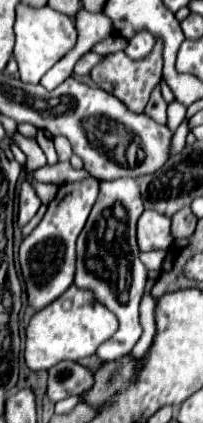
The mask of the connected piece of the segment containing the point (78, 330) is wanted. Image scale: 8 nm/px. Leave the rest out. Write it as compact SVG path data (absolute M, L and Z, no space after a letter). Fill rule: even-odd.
M72 284L54 304L38 310L26 328L24 360L30 370L48 370L62 360L80 360L92 356L100 344L118 330L116 316L88 288Z

